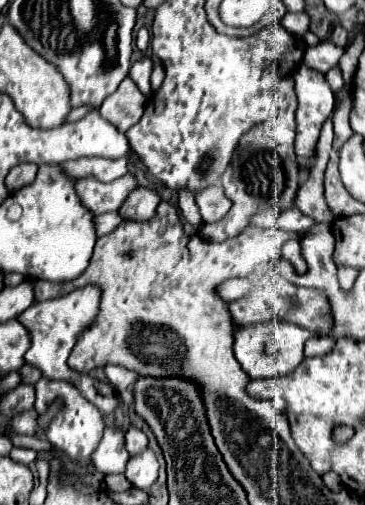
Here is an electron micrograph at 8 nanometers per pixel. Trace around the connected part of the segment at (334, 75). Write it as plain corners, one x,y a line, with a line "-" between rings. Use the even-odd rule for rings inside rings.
334,67
334,69
330,69
330,71
326,73
326,81
330,83
330,87
332,87
332,91
334,91
334,93
342,91
342,87
344,87
344,79
342,79
342,75
340,75
340,69
338,69
338,67

